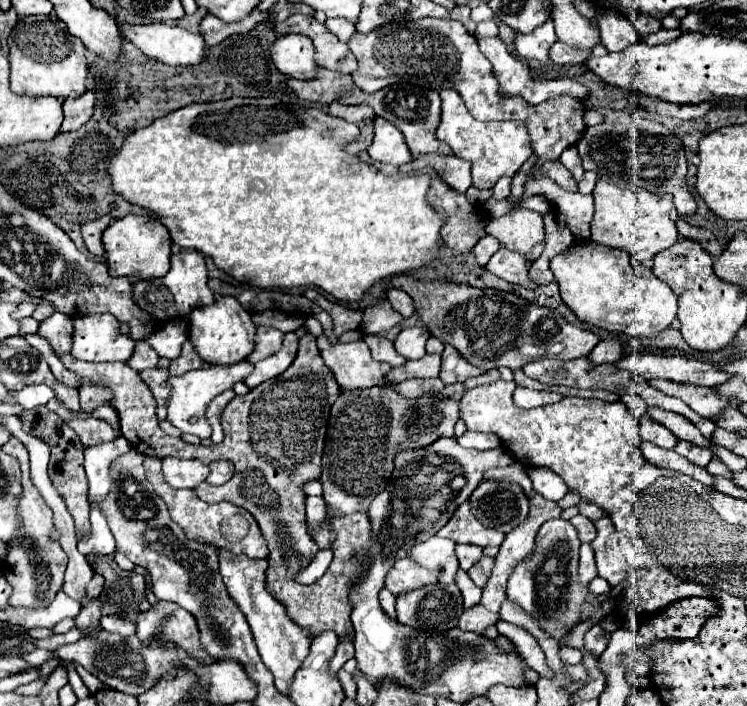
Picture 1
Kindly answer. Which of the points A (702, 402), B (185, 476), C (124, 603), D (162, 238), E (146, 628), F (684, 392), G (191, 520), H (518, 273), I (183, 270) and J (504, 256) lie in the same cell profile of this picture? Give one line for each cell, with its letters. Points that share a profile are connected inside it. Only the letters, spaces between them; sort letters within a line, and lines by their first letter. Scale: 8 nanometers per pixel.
A F
B
C
D
E
G
H J
I

